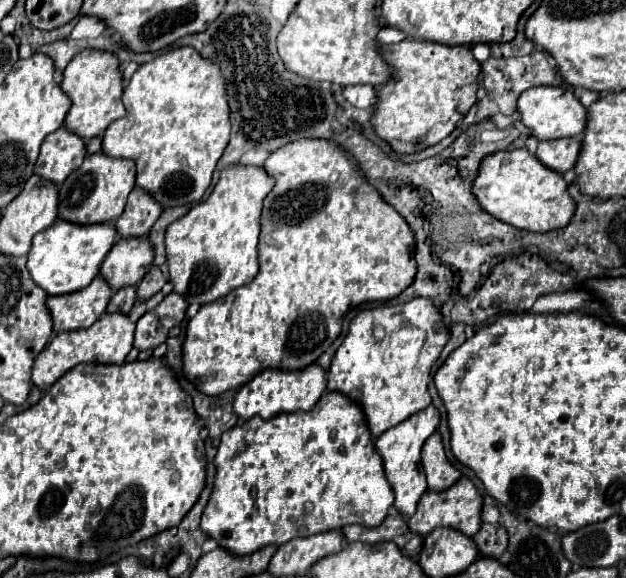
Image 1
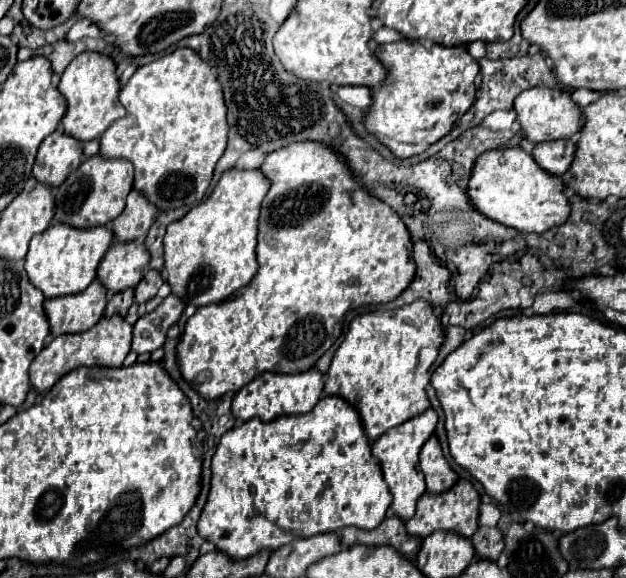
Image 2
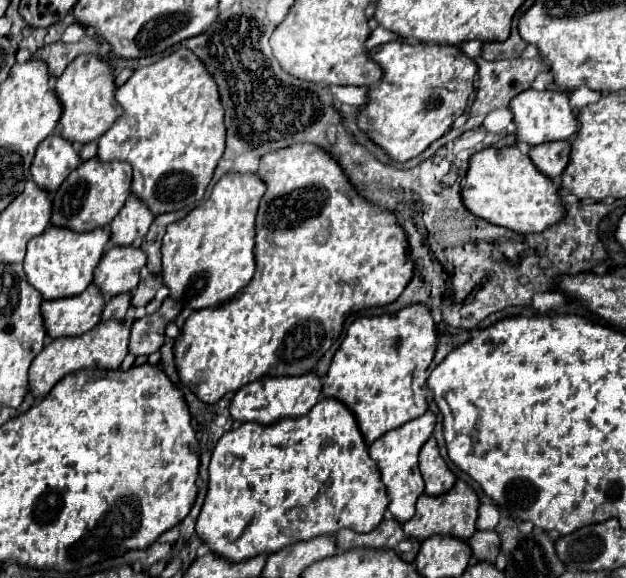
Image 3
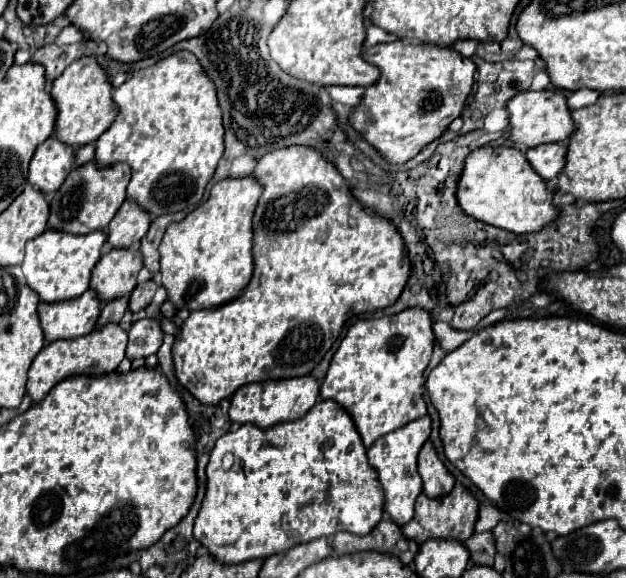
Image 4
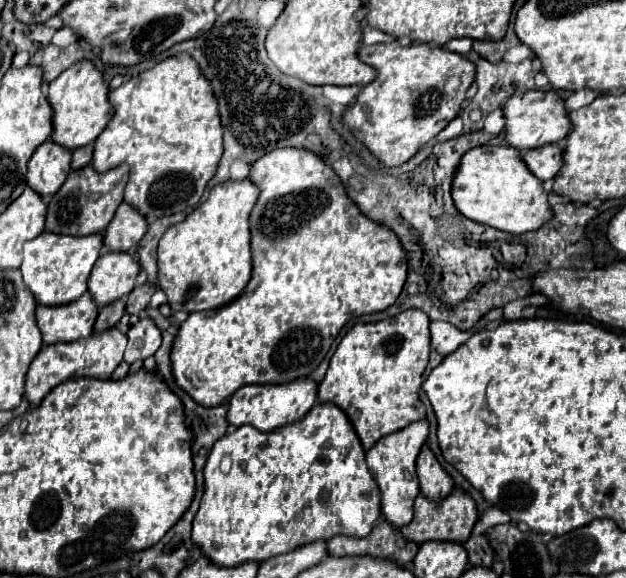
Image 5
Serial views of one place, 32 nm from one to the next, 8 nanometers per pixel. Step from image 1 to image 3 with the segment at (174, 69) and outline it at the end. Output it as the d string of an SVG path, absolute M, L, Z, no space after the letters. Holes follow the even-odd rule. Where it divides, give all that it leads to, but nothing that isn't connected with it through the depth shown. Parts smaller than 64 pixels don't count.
M178 48L158 62L136 70L130 80L116 90L116 100L124 108L124 116L100 136L98 158L102 162L130 162L134 168L130 190L142 198L154 214L188 206L190 190L192 204L198 204L226 144L218 84L204 62L192 50Z

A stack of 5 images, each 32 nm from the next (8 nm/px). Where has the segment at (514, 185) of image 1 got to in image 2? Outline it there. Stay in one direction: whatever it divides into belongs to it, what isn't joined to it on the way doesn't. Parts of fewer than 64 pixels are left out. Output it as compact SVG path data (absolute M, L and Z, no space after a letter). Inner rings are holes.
M500 148L480 156L468 182L468 196L484 216L520 232L546 232L562 226L572 210L564 194L564 180L540 168L534 156L522 148Z

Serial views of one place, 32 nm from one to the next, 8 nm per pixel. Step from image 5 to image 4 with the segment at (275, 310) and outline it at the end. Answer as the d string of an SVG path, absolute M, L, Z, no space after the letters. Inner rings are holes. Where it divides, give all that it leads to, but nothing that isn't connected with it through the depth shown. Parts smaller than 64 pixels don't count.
M288 146L282 150L268 152L266 156L262 156L258 160L258 166L254 170L254 178L258 182L262 182L262 186L264 186L264 194L262 194L258 208L256 208L256 214L254 214L254 248L252 248L252 252L254 252L254 276L252 276L250 284L238 294L238 298L234 298L234 300L230 300L218 308L212 308L212 310L208 308L208 310L190 312L190 316L184 320L180 334L176 336L174 348L172 348L178 382L182 386L186 386L190 390L190 394L194 398L198 398L202 404L218 404L222 398L234 394L240 386L250 384L250 382L296 378L296 376L310 374L318 366L322 356L330 350L334 340L340 336L340 330L346 324L346 320L356 316L356 314L386 308L386 306L394 304L398 300L398 296L402 294L402 290L410 278L410 270L412 270L404 240L402 240L398 228L392 224L392 220L378 216L378 214L372 214L362 204L358 204L358 200L352 196L352 190L346 184L346 180L342 178L342 174L338 172L338 168L332 162L328 162L328 158L322 152L318 152L316 148L312 148L312 146Z

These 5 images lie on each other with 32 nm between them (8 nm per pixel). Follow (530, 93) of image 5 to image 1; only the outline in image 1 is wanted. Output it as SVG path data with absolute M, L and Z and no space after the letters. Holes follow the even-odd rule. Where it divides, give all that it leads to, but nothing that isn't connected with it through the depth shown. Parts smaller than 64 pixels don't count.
M536 86L526 90L518 100L518 112L522 116L522 124L526 124L532 130L532 138L536 140L578 136L586 130L586 120L588 120L588 110L576 98L574 88L564 88L564 86Z

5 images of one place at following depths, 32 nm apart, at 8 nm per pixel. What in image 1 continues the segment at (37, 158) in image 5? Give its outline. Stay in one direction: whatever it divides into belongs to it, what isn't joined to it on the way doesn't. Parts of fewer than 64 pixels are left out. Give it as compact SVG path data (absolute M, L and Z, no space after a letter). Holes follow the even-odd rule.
M66 126L48 134L42 142L42 150L34 172L54 184L62 184L68 174L86 158L86 140L70 132Z

